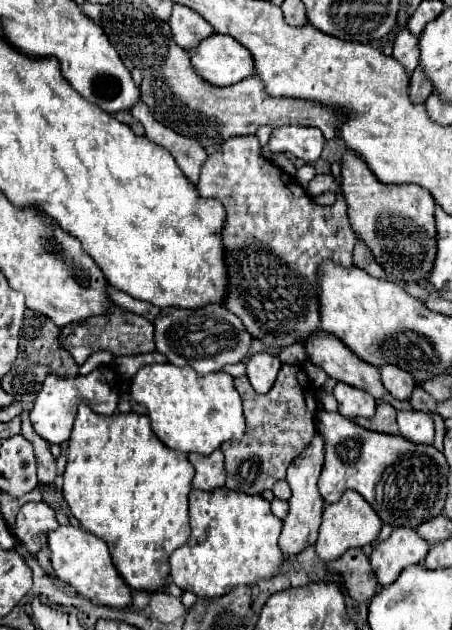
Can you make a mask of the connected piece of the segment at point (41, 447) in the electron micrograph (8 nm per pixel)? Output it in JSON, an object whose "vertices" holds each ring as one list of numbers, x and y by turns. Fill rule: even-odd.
{"vertices":[[22,412,20,418,22,418,22,436,26,436,26,438,32,442,34,452,36,452,38,480,40,480,40,484,54,484,58,472,56,472,56,460,54,460,54,456,52,456,50,450,48,450,48,442,42,440,42,438,34,432,34,428,32,428,26,412]]}

